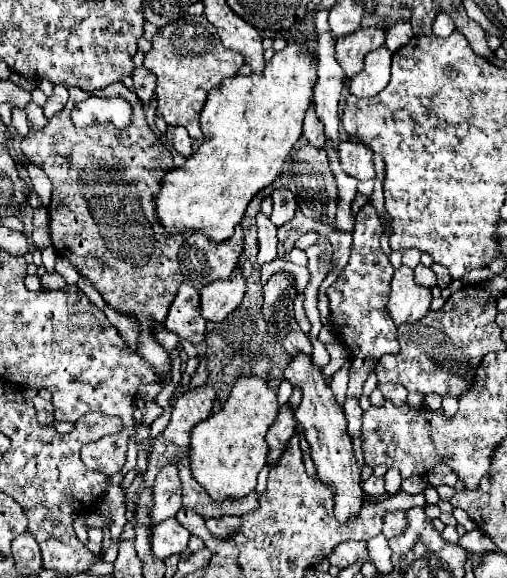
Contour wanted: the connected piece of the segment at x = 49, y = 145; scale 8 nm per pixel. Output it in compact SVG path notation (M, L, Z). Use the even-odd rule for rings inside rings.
M67 103L63 111L49 119L47 127L41 131L29 131L29 135L21 141L21 151L25 157L39 165L53 181L53 199L49 203L51 243L57 255L67 259L83 277L87 277L111 307L123 313L133 313L139 319L141 335L137 351L155 367L161 377L165 377L169 371L169 355L155 341L153 323L165 321L169 305L173 303L175 293L183 283L183 275L177 263L177 251L183 245L183 235L179 235L179 241L177 237L167 237L163 225L157 221L155 197L159 195L161 181L167 171L175 167L173 155L149 129L145 121L145 109L133 113L131 125L119 131L109 125L75 129L69 121L71 107L73 103Z

